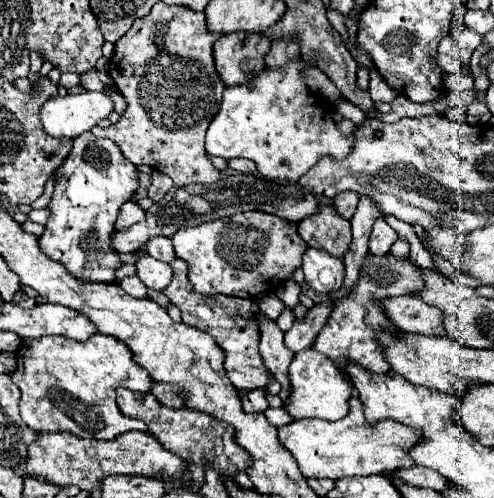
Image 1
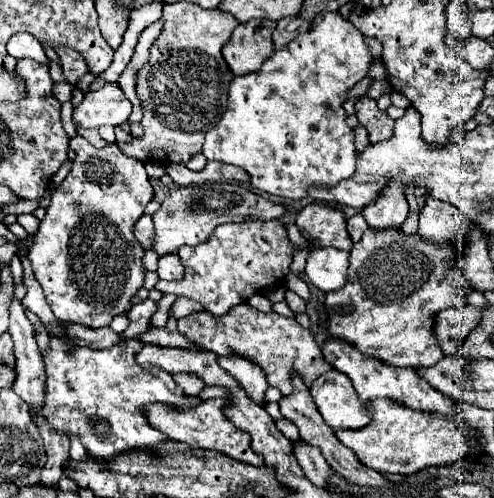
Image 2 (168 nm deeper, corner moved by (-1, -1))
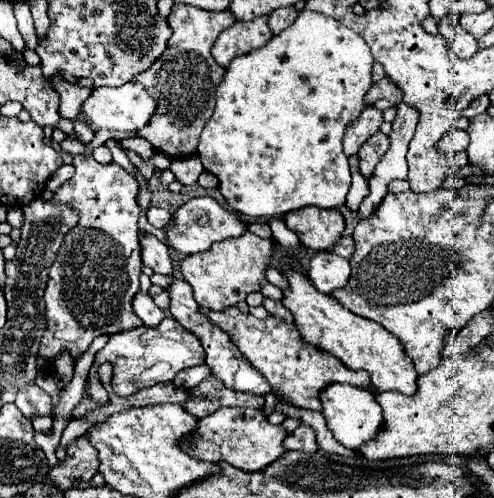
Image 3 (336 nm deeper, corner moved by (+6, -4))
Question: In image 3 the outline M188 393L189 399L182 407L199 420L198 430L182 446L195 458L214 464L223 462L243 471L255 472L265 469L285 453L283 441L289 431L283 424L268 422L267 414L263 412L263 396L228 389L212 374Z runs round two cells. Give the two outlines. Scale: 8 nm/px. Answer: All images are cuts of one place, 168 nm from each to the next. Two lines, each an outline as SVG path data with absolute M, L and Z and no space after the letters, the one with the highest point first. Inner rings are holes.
M212 374L188 390L188 393L189 399L182 404L182 407L198 420L224 407L263 410L265 402L265 398L259 394L228 389L218 377Z
M220 408L199 419L198 430L182 446L200 460L214 464L223 462L248 472L260 471L285 453L283 441L289 434L283 424L274 425L268 422L266 416L263 410L258 409Z

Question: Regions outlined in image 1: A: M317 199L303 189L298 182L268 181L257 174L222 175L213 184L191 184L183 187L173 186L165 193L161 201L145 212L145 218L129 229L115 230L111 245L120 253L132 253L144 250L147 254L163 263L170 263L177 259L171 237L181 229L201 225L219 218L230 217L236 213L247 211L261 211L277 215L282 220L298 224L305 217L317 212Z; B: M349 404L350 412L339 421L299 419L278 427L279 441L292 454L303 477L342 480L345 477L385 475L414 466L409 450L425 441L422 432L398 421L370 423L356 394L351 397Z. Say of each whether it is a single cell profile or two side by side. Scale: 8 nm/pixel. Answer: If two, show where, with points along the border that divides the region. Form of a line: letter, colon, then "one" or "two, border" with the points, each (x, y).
A: two, border (170, 238), (160, 235), (154, 236), (144, 245), (144, 249)
B: one

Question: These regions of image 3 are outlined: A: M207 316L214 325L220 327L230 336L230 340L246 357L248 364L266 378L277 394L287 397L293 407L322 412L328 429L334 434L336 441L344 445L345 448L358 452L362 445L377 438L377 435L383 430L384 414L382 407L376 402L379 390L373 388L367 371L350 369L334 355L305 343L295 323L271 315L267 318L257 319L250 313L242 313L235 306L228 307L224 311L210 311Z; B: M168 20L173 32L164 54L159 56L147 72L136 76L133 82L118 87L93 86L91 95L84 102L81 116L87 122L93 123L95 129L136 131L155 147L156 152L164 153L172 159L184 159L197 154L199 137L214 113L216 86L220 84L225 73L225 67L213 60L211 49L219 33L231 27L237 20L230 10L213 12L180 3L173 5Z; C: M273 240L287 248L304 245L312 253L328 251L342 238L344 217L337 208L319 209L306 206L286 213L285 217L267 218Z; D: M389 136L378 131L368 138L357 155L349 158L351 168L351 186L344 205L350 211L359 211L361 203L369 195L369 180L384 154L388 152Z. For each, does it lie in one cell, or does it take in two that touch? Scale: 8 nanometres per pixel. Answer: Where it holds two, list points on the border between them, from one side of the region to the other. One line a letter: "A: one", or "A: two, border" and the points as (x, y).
A: two, border (375, 395), (369, 389), (352, 384), (333, 383), (320, 393), (322, 411)
B: two, border (133, 82), (139, 82), (156, 103), (150, 122), (136, 131)
C: two, border (283, 219), (284, 223), (301, 244)
D: two, border (357, 155), (359, 171), (368, 180)

